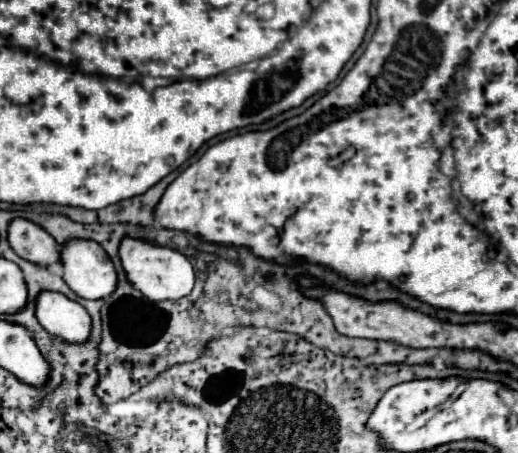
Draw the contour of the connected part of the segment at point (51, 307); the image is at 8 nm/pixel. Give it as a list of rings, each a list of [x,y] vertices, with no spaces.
[[[40,291],[36,319],[50,333],[68,343],[84,343],[90,333],[90,315],[78,303],[56,291]]]

